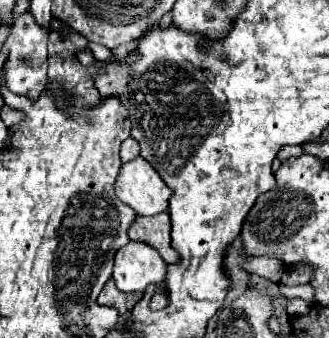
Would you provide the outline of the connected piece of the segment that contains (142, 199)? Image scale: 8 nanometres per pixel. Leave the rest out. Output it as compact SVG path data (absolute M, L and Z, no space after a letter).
M136 157L120 167L116 193L138 215L156 215L168 209L172 189L158 177L144 157Z

